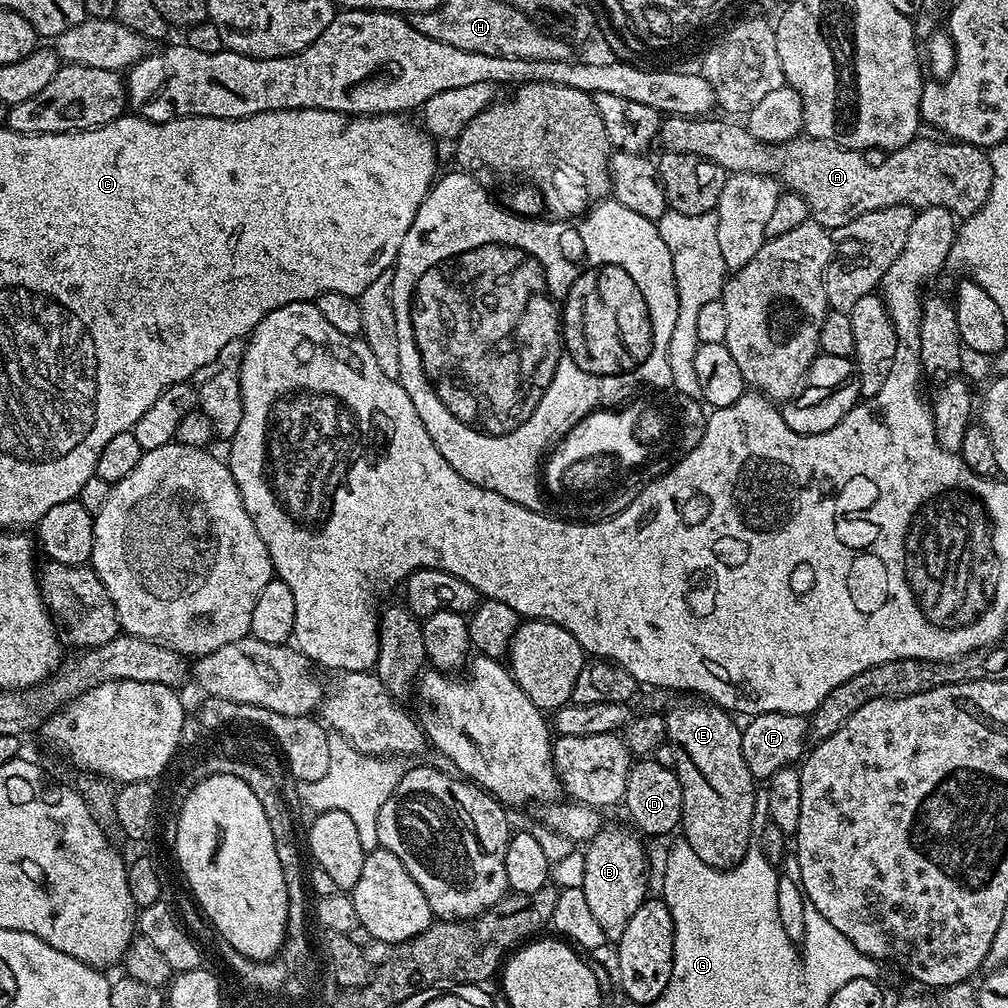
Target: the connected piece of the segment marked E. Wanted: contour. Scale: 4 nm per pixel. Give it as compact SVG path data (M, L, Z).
M696 702L700 704L680 704L677 708L669 707L664 716L664 730L666 733L667 743L672 745L674 750L674 758L676 759L676 767L674 769L676 777L680 780L682 786L682 836L688 841L689 846L694 850L694 854L698 854L698 858L702 858L702 862L706 862L706 866L714 866L715 868L734 868L739 864L742 857L750 851L754 844L754 825L752 819L756 813L756 801L758 793L757 781L750 774L750 770L746 766L746 758L742 758L742 728L738 723L735 724L733 717L729 715L725 709L716 707L711 702Z

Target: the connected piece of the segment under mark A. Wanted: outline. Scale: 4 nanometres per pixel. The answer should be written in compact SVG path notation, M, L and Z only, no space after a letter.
M665 115L660 121L660 133L658 135L658 144L663 151L673 152L674 154L694 154L695 156L701 156L707 160L713 160L718 166L722 166L725 173L737 173L737 172L753 172L756 175L762 176L774 176L780 181L781 185L787 191L798 194L806 202L808 207L808 214L811 219L815 220L824 229L835 230L846 226L850 222L854 222L854 218L862 218L862 214L870 214L874 210L882 210L883 208L889 208L895 204L908 204L914 210L922 208L945 208L950 210L953 216L957 218L967 218L975 214L978 209L984 205L986 198L990 194L990 186L992 185L992 157L987 151L973 144L961 144L959 142L944 142L948 144L939 144L936 140L923 140L923 138L917 138L912 140L906 146L901 148L893 148L887 153L885 162L882 166L870 166L866 162L859 151L845 150L842 146L837 144L831 144L825 140L814 140L811 138L797 138L795 140L785 140L783 144L766 144L763 140L759 140L758 137L754 137L748 131L747 127L744 127L737 122L731 122L727 124L724 120L710 120L712 118L693 118L691 116L684 115Z

